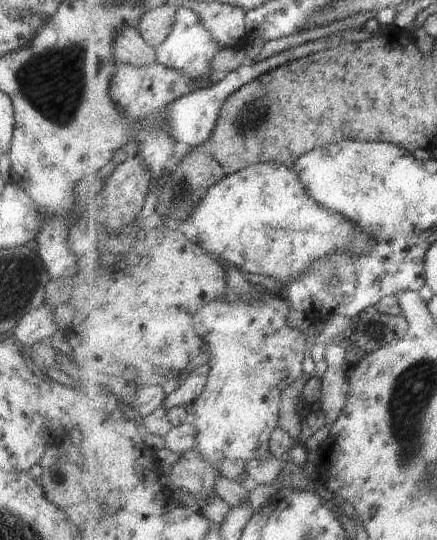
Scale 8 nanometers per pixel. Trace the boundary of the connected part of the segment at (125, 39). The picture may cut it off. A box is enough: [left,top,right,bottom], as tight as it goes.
[114,25,157,65]

